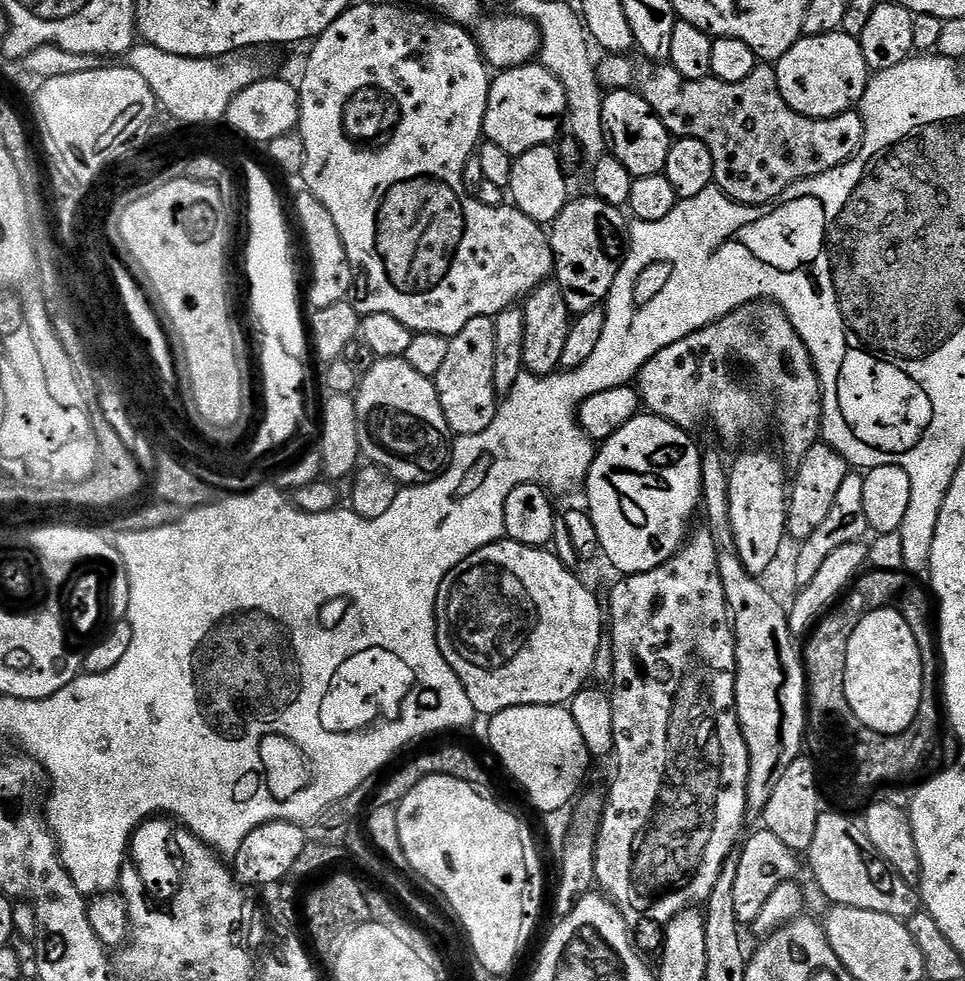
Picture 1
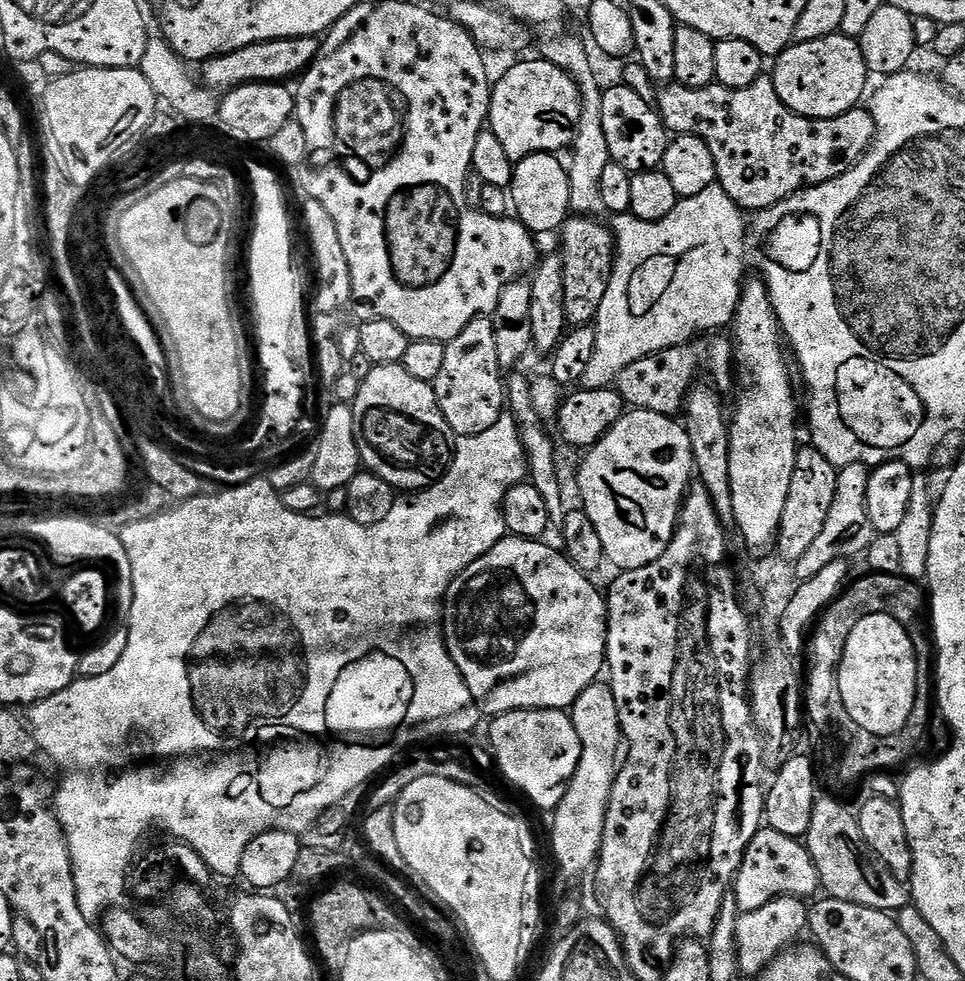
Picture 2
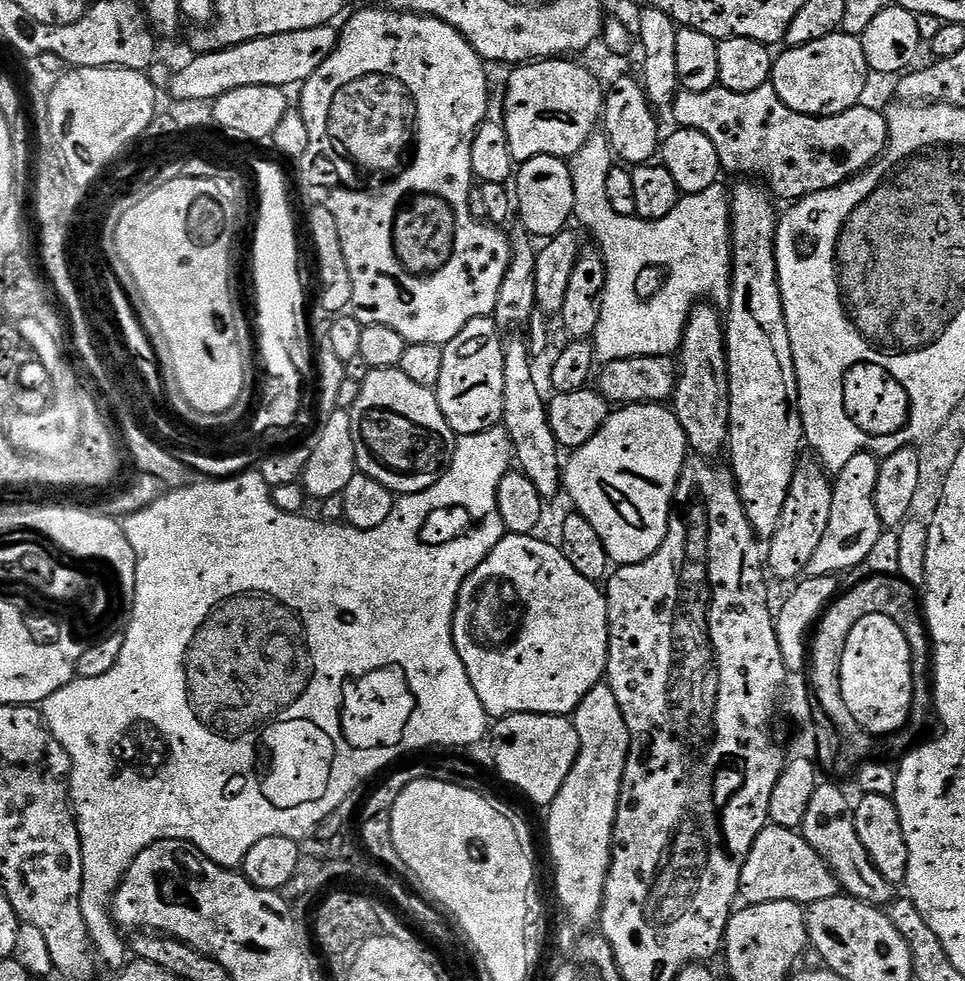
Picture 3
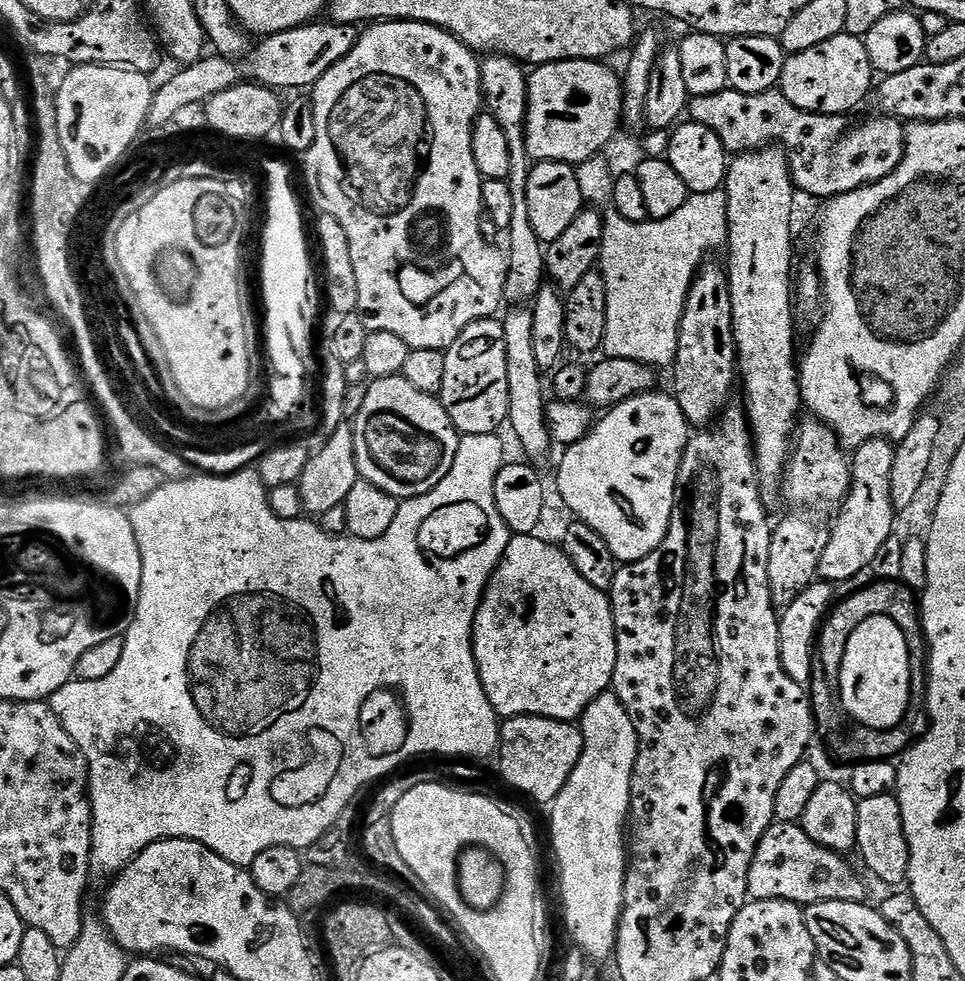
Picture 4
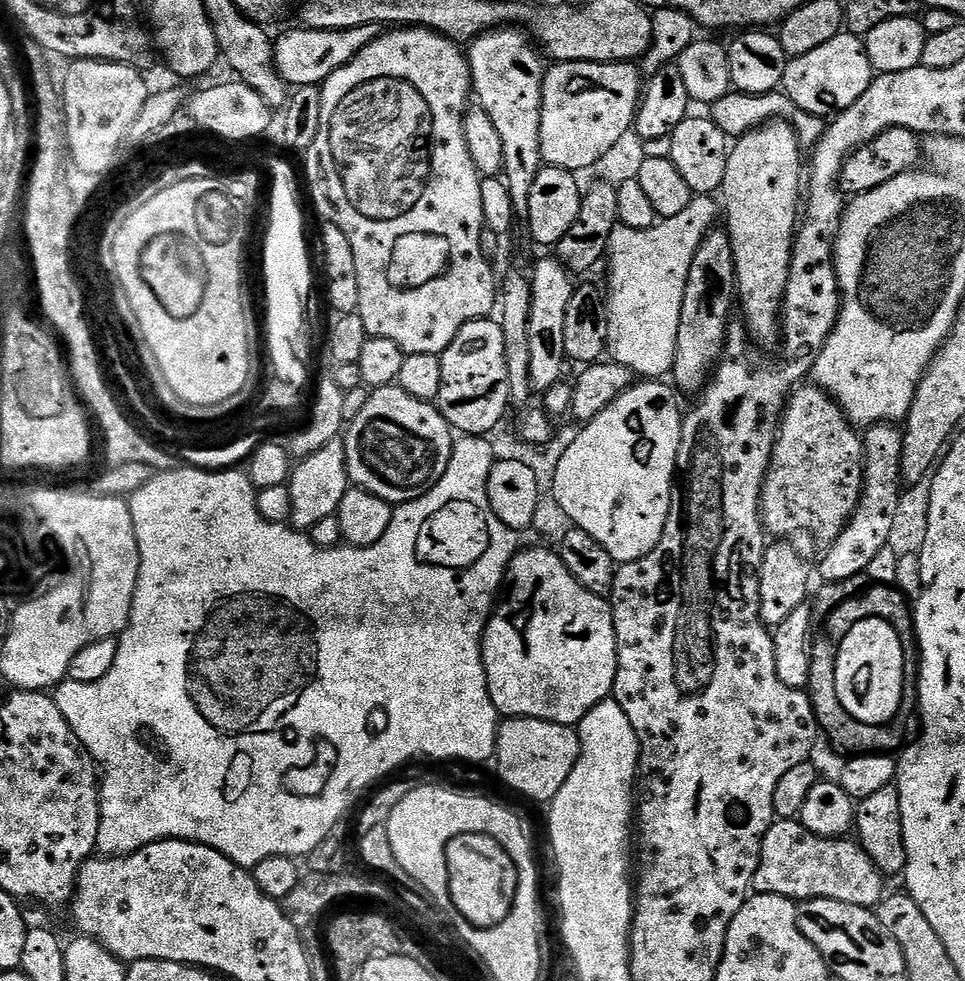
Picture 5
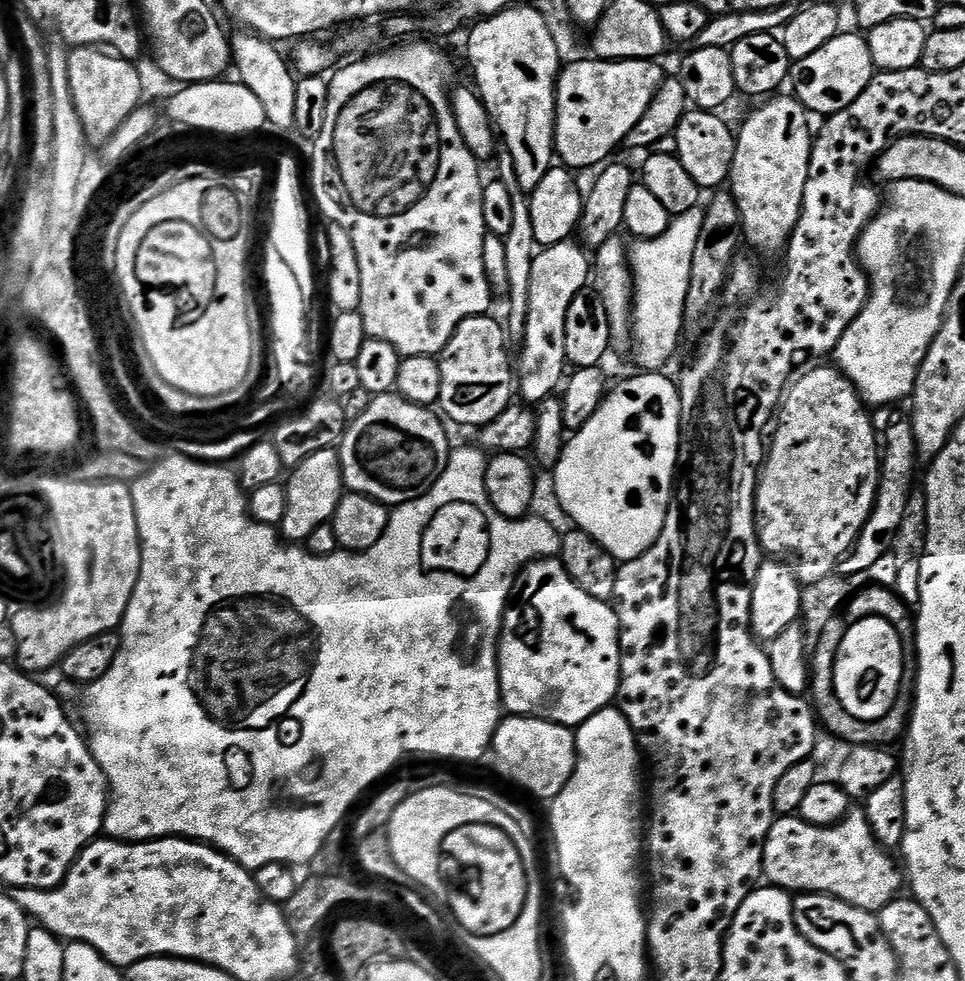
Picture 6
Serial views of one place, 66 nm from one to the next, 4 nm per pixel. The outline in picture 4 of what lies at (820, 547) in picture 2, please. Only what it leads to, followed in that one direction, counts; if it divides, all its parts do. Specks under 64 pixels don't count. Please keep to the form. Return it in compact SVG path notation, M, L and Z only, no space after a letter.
M879 436L873 440L867 440L851 453L850 463L852 465L852 484L848 488L843 504L839 505L836 521L830 524L826 550L822 550L820 559L819 579L824 582L831 582L839 586L855 576L867 573L871 563L874 562L874 554L881 549L882 542L894 535L896 527L896 507L890 498L890 470L894 470L894 454L896 449L893 441L886 440Z

